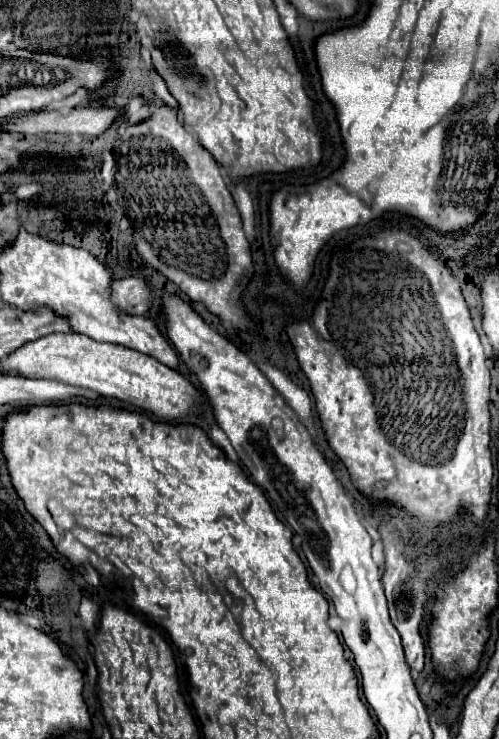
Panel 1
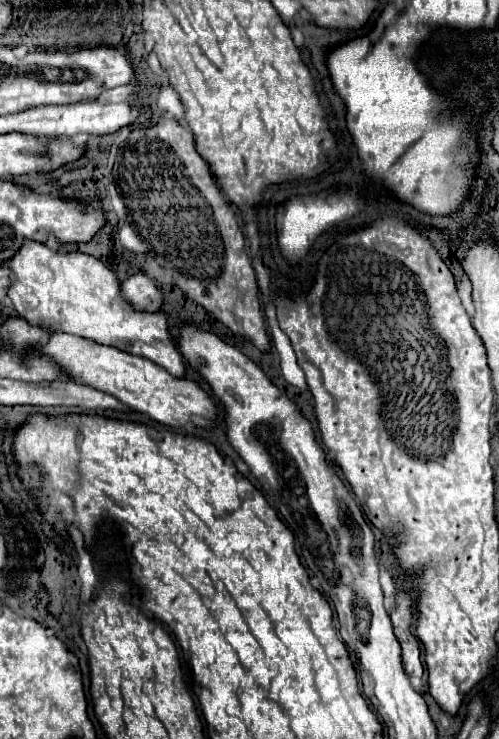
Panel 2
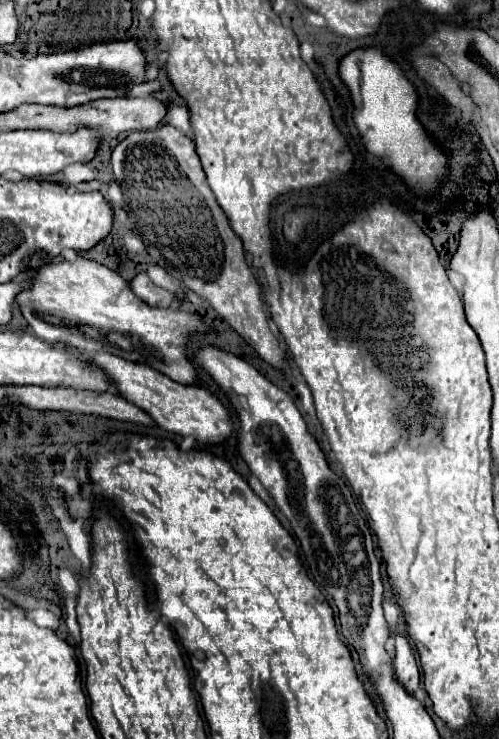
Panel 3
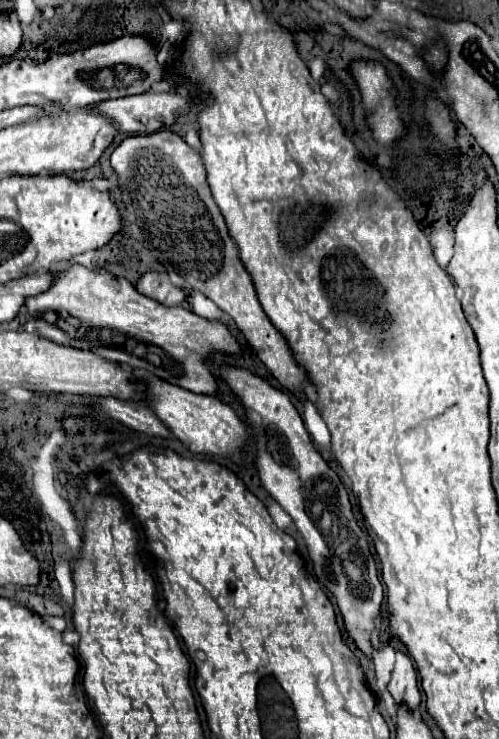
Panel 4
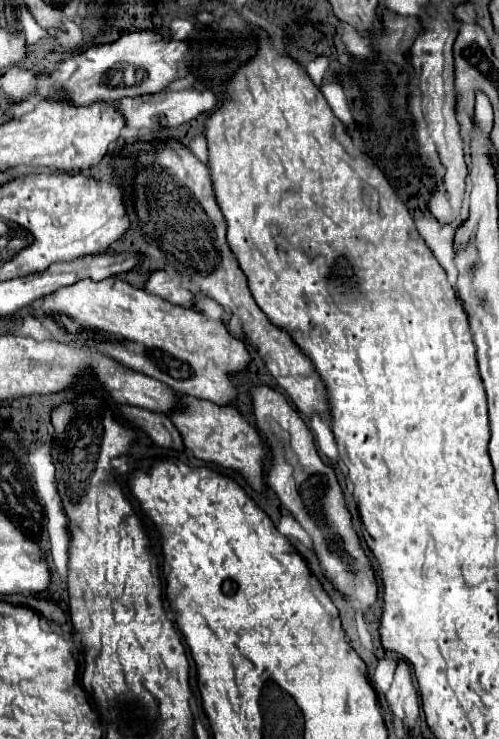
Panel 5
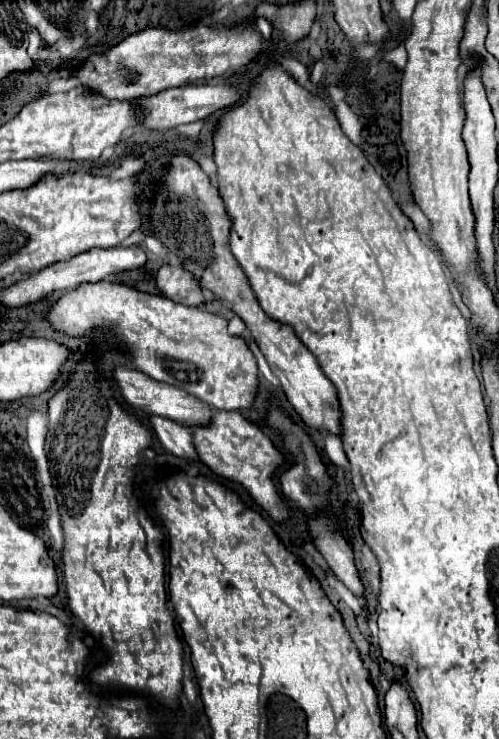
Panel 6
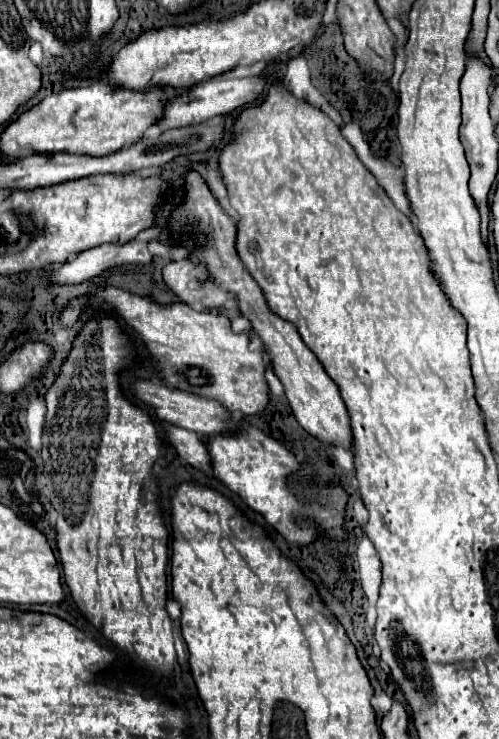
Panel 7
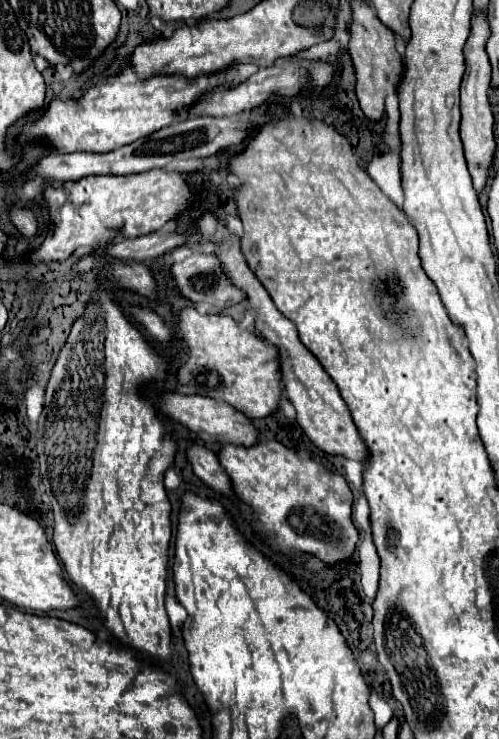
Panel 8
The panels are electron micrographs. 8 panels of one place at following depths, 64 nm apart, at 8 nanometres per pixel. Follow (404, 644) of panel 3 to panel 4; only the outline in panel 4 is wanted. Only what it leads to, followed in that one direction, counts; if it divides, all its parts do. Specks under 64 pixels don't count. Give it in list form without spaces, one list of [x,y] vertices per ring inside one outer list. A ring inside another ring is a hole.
[[[396,650],[396,664],[392,670],[392,680],[388,682],[388,692],[392,694],[394,702],[408,702],[412,710],[420,702],[420,688],[418,688],[418,672],[412,666],[410,656],[404,650]]]

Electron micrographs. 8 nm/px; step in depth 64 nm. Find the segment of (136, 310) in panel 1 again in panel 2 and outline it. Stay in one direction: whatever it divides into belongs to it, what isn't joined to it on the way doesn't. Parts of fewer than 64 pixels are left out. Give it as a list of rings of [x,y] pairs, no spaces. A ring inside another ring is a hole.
[[[134,274],[120,286],[122,298],[138,312],[156,312],[162,304],[162,292],[146,274]]]

